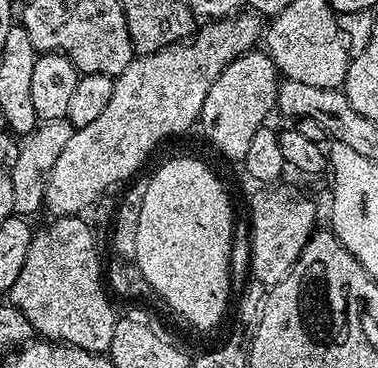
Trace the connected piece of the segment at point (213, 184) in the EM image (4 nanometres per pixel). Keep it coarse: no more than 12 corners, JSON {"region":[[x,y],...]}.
{"region":[[198,159],[149,178],[136,264],[206,331],[232,299],[236,217]]}

